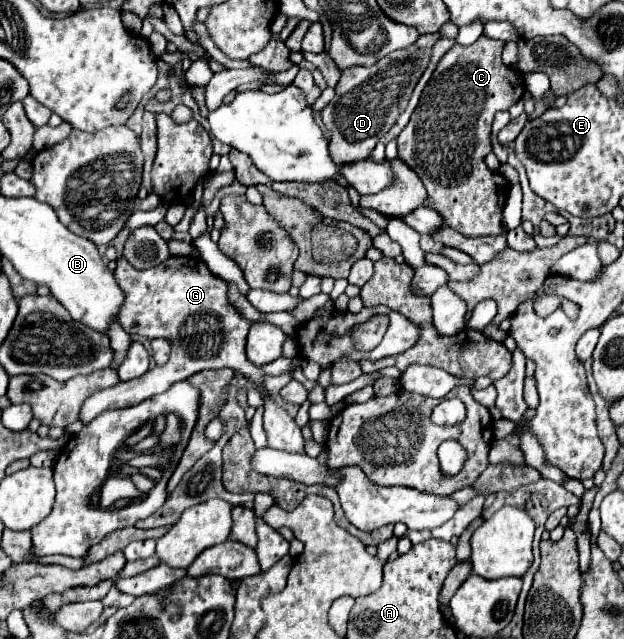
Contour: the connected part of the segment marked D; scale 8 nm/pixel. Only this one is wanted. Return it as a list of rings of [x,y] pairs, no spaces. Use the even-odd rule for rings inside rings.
[[[421,35],[413,45],[397,49],[377,59],[377,63],[371,67],[353,65],[345,69],[335,87],[333,101],[321,111],[321,119],[327,131],[331,133],[329,151],[337,165],[367,161],[371,157],[379,139],[391,129],[397,117],[405,111],[417,81],[421,79],[423,71],[429,65],[431,49],[437,39],[439,35],[435,37]]]

